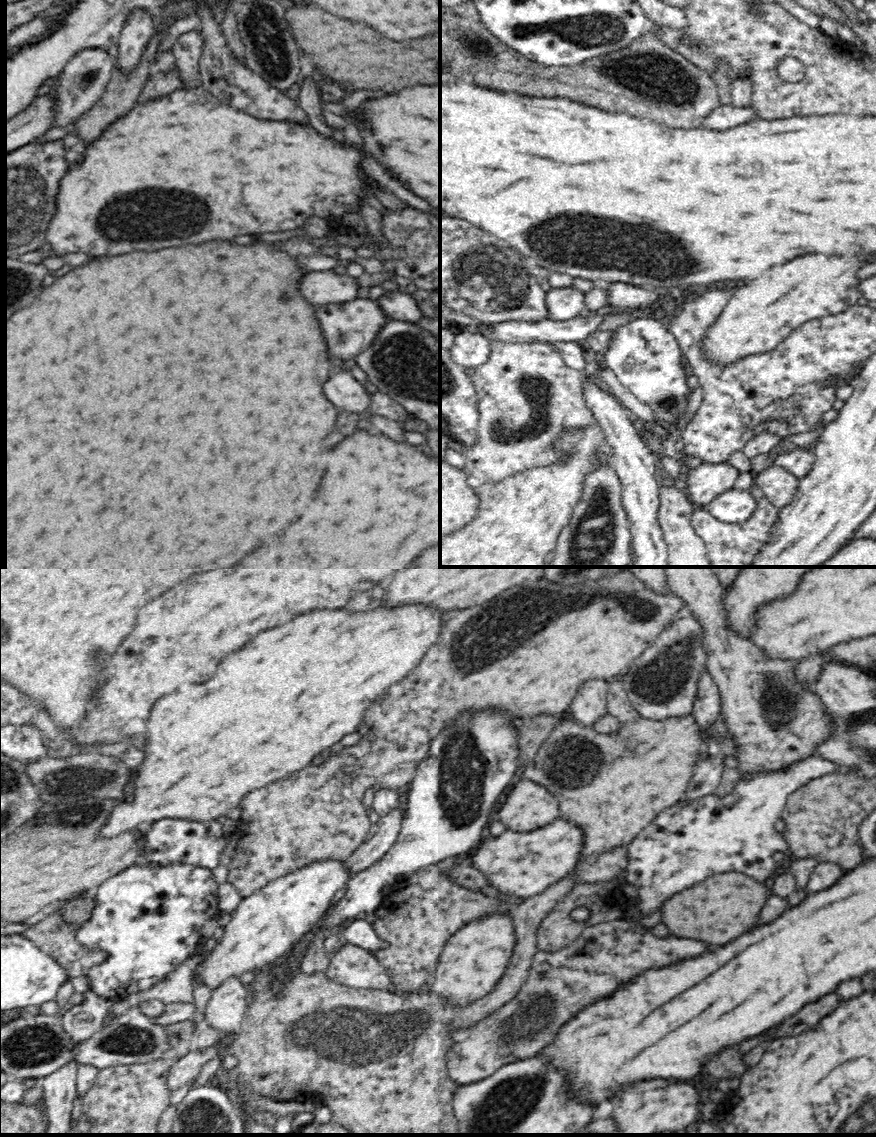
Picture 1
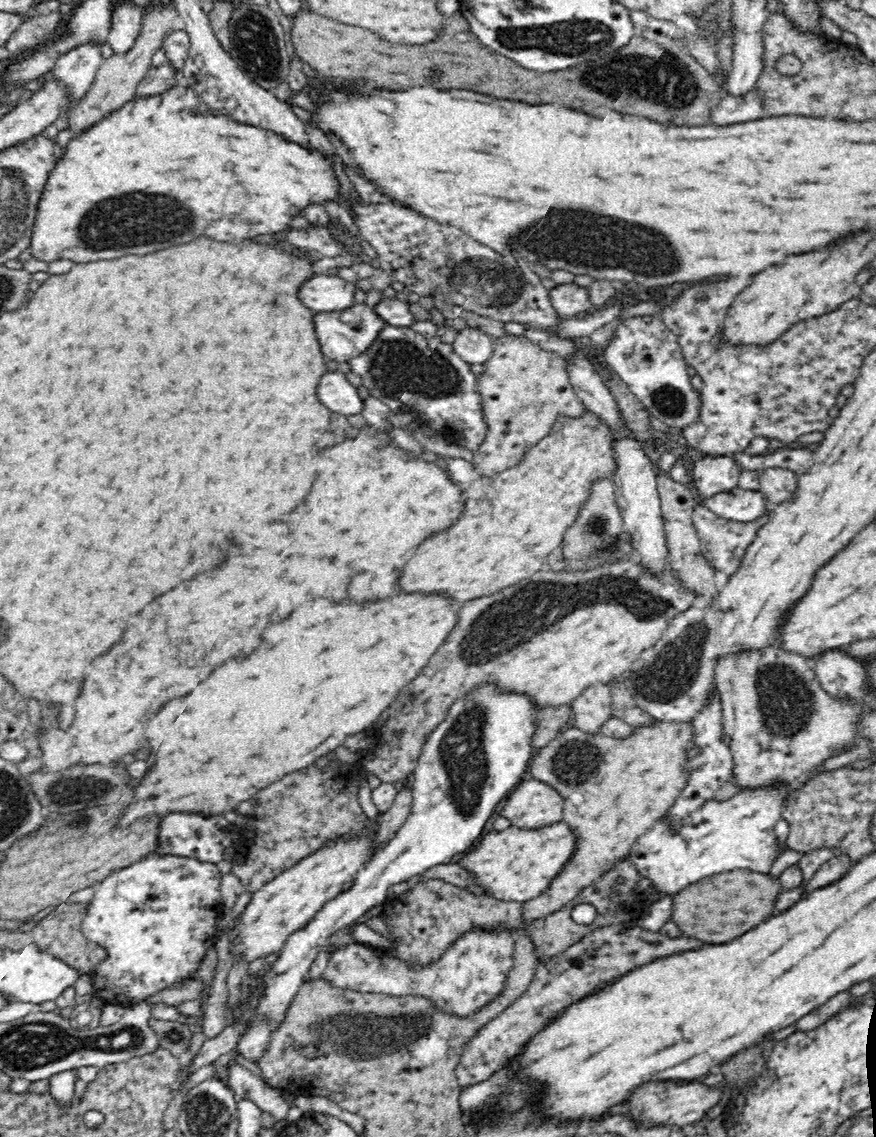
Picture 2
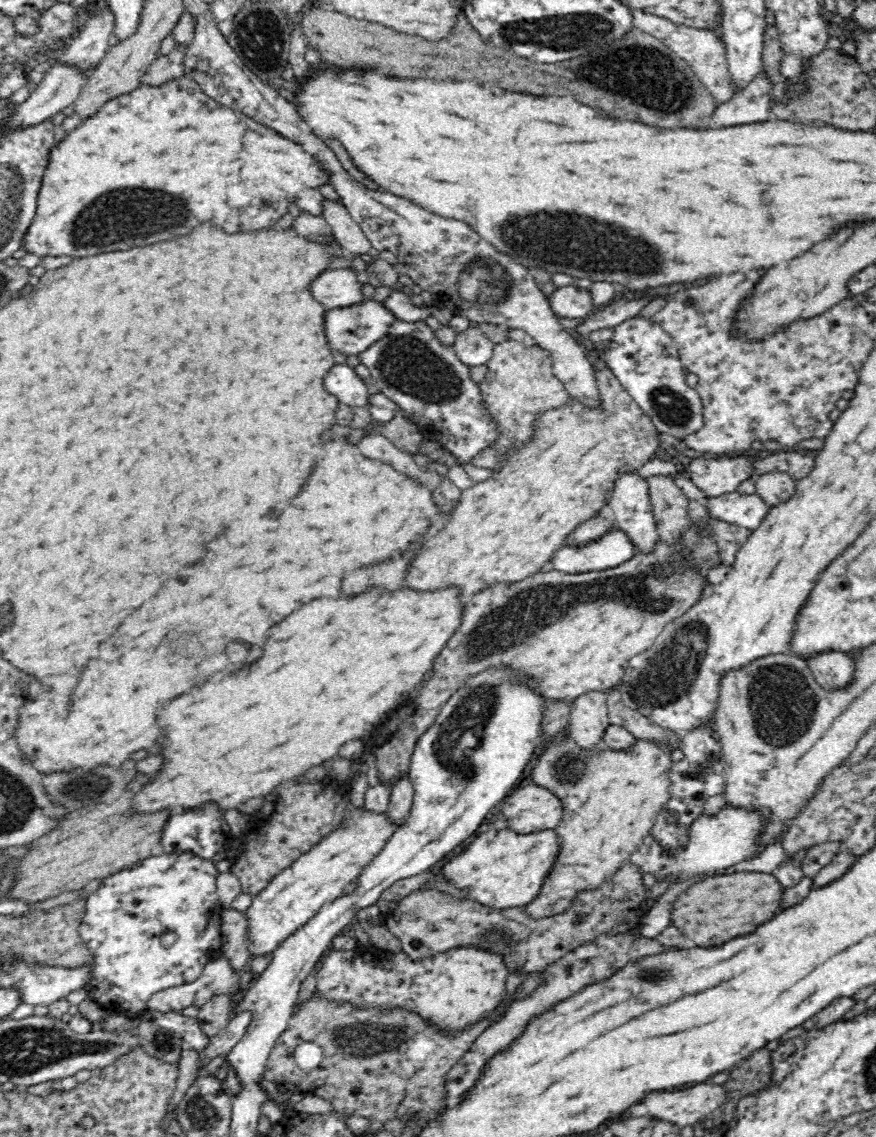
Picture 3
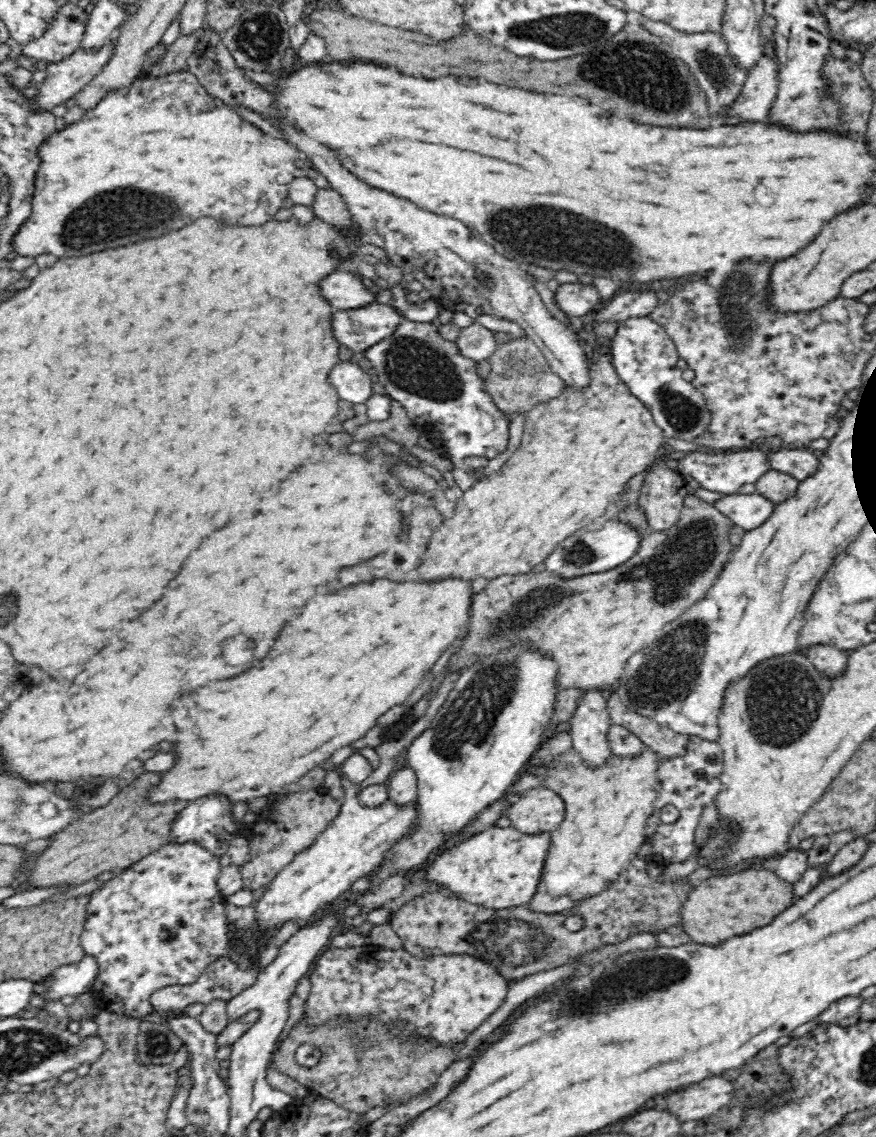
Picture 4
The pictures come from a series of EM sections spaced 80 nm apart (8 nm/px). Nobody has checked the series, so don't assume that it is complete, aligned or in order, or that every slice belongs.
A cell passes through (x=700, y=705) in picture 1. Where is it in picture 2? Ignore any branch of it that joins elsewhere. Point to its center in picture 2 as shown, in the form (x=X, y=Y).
(x=709, y=772)

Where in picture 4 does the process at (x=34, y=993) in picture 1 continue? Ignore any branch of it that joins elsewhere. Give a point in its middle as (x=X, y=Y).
(x=77, y=979)

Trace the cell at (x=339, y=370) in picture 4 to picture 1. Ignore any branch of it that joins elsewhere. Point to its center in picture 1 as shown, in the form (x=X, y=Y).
(x=343, y=390)

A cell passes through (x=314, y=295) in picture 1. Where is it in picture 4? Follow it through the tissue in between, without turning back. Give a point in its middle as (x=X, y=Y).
(x=343, y=290)

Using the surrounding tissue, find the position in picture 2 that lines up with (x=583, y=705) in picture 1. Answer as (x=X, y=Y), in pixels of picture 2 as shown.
(x=588, y=705)

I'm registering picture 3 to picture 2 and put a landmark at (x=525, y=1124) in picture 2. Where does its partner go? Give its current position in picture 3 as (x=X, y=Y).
(x=521, y=1129)

